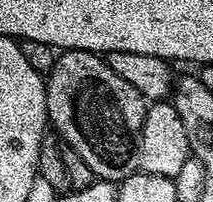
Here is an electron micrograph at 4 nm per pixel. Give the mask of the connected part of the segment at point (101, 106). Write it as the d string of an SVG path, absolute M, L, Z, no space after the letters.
M64 50L63 55L51 67L51 72L46 72L45 86L47 89L47 121L53 128L54 134L60 135L72 149L81 157L81 161L85 161L85 165L89 165L92 176L99 181L122 181L128 179L130 175L136 174L140 170L139 164L139 139L143 135L143 122L145 121L145 113L147 112L149 103L144 99L141 93L137 93L137 89L133 89L133 85L129 85L129 81L125 81L125 77L117 77L117 73L113 73L113 69L109 69L106 58L102 54L93 51L69 51Z

